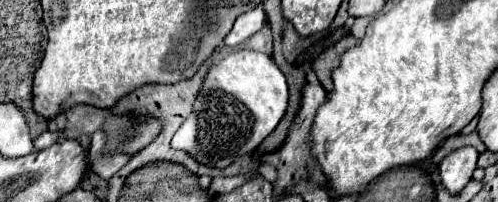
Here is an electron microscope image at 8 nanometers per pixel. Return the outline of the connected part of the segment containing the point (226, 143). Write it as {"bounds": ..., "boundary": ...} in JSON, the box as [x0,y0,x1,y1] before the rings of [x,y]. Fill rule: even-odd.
{"bounds":[171,50,289,168],"boundary":[[[255,50],[231,52],[219,64],[209,68],[201,92],[193,104],[193,114],[175,132],[171,146],[175,150],[183,150],[191,154],[203,166],[227,168],[237,158],[253,152],[275,130],[275,126],[279,124],[279,120],[287,110],[287,100],[289,100],[289,88],[287,88],[285,74],[275,66],[271,56]]]}

